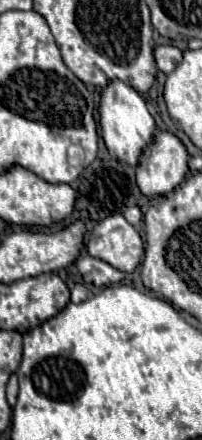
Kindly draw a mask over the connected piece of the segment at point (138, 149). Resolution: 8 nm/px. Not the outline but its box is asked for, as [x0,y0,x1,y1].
[101,81,155,167]

